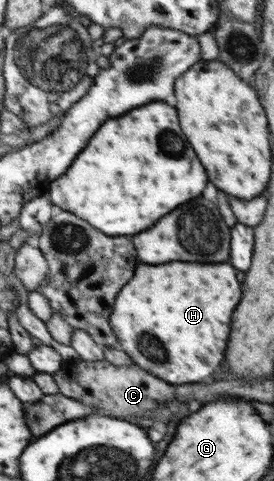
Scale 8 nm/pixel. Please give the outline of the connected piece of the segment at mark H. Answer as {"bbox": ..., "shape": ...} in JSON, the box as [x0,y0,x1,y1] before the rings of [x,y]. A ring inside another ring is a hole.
{"bbox":[108,262,239,384],"shape":[[[169,262],[161,266],[137,266],[137,274],[119,289],[115,295],[108,318],[110,329],[120,344],[119,349],[129,356],[132,363],[145,372],[169,382],[169,384],[191,384],[207,378],[219,368],[223,358],[229,316],[239,302],[239,282],[235,268],[229,264],[197,264],[197,262]]]}

